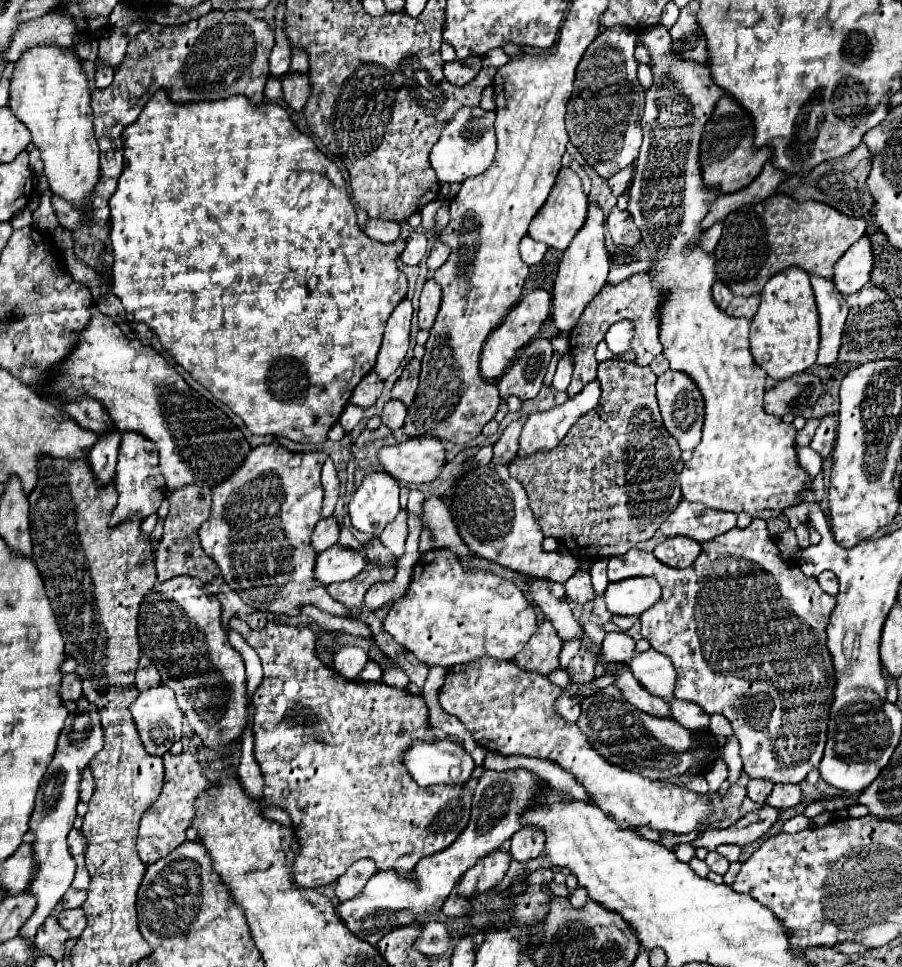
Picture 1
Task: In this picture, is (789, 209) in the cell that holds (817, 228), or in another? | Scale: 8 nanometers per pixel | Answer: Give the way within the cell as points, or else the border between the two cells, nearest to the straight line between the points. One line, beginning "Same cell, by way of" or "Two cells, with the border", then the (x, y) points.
Same cell, by way of (801, 224)

